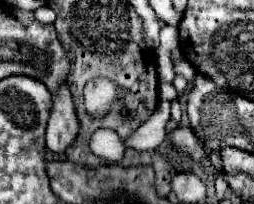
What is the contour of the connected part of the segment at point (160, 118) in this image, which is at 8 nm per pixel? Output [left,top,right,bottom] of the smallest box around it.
[130,100,170,150]

